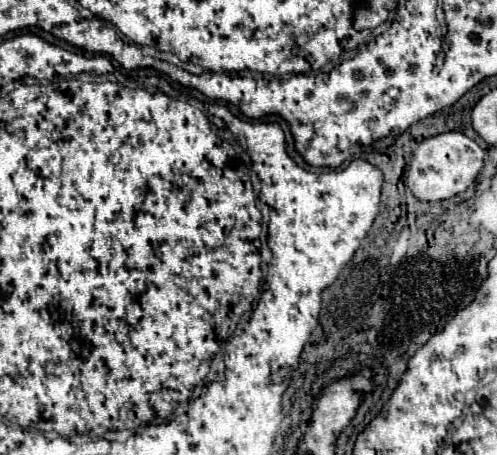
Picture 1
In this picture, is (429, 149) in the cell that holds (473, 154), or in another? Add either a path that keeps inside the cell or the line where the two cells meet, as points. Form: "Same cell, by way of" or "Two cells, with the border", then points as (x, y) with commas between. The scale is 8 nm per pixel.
Same cell, by way of (445, 165)

